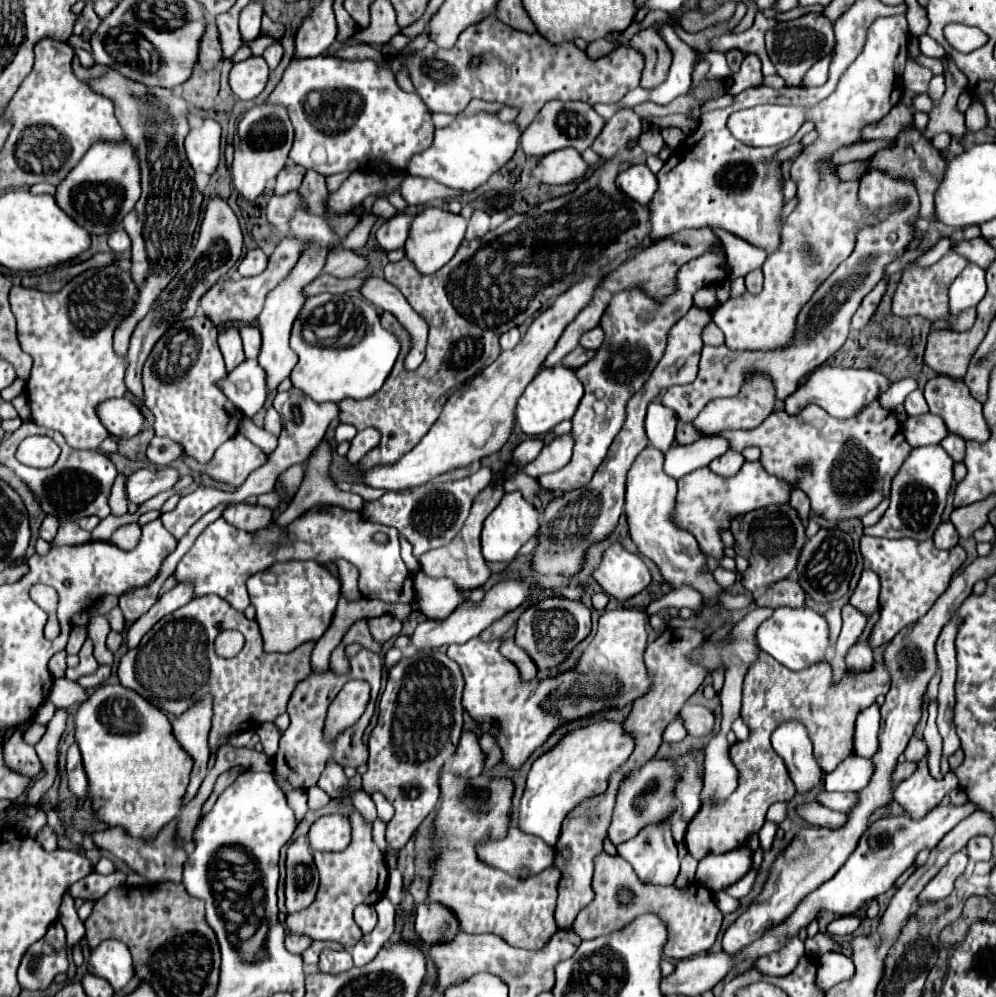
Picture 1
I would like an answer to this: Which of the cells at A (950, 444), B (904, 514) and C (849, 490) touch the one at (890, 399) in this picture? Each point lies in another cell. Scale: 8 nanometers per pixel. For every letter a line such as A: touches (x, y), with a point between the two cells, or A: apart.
A: apart
B: apart
C: touches (882, 406)

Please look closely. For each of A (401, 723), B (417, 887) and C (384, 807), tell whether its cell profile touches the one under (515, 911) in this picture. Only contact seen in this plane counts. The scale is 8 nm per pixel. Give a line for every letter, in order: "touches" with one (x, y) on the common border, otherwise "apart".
A: touches (439, 786)
B: touches (426, 892)
C: apart

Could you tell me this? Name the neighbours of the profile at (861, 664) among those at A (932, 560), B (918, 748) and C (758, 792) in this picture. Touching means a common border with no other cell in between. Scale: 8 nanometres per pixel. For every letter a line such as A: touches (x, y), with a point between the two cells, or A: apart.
A: touches (868, 644)
B: apart
C: touches (861, 671)

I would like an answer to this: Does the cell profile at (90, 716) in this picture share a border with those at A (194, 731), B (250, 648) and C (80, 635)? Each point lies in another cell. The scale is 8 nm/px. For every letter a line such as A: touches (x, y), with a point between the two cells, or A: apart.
A: touches (187, 753)
B: touches (145, 699)
C: apart

